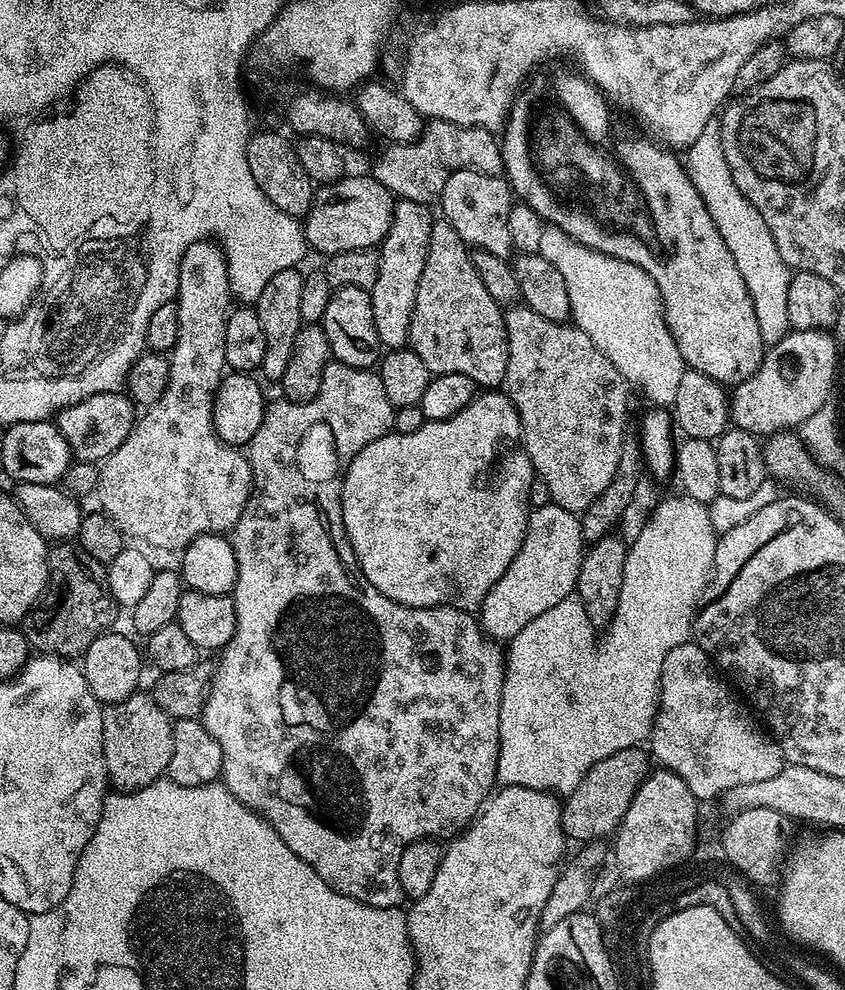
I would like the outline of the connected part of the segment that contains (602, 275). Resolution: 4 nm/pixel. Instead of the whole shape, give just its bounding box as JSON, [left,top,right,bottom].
[539,223,686,406]

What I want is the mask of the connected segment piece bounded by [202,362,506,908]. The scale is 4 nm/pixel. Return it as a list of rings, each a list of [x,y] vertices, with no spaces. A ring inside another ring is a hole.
[[[329,362],[326,366],[320,395],[310,402],[293,404],[291,400],[283,399],[265,407],[262,424],[246,445],[255,491],[249,496],[238,522],[230,529],[236,563],[236,581],[230,593],[236,611],[236,629],[228,644],[219,649],[220,661],[215,661],[202,711],[204,729],[218,746],[222,746],[223,787],[228,788],[238,802],[257,812],[268,827],[276,831],[276,836],[315,870],[322,882],[343,896],[375,908],[394,908],[405,899],[398,882],[398,862],[408,844],[435,837],[439,828],[447,838],[455,837],[476,819],[493,795],[498,784],[500,703],[506,663],[501,645],[484,631],[473,613],[443,606],[408,608],[394,602],[368,581],[358,566],[358,558],[354,558],[342,522],[340,487],[344,485],[344,471],[362,449],[370,446],[370,442],[393,431],[393,411],[390,398],[386,398],[386,390],[382,390],[382,382],[375,371],[339,362]]]

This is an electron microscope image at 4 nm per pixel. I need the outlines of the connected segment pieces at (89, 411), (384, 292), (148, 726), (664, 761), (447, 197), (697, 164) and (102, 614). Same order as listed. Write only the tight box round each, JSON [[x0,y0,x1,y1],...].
[[54,391,138,465],[370,199,434,349],[102,694,174,792],[650,642,786,802],[438,170,514,258],[686,118,794,345],[22,542,118,661]]

